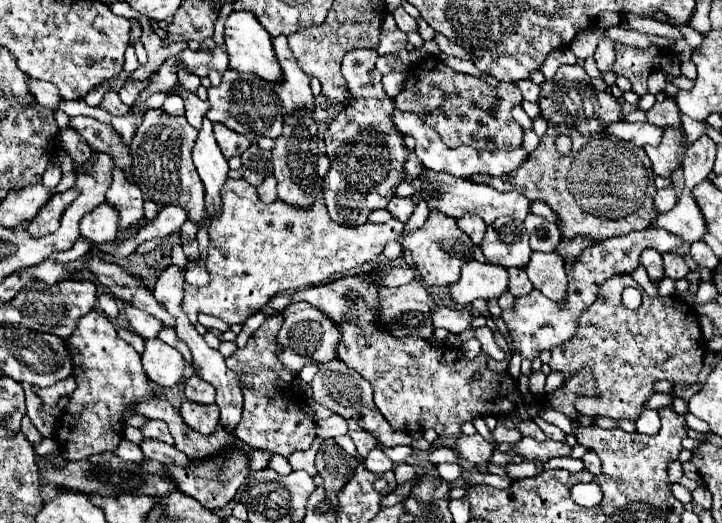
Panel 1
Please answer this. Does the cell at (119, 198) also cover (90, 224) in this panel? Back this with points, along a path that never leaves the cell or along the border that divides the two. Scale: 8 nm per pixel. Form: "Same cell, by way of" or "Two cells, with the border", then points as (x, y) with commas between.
Two cells, with the border (105, 202), (109, 203), (109, 205), (112, 205), (119, 212), (118, 234), (120, 236)

